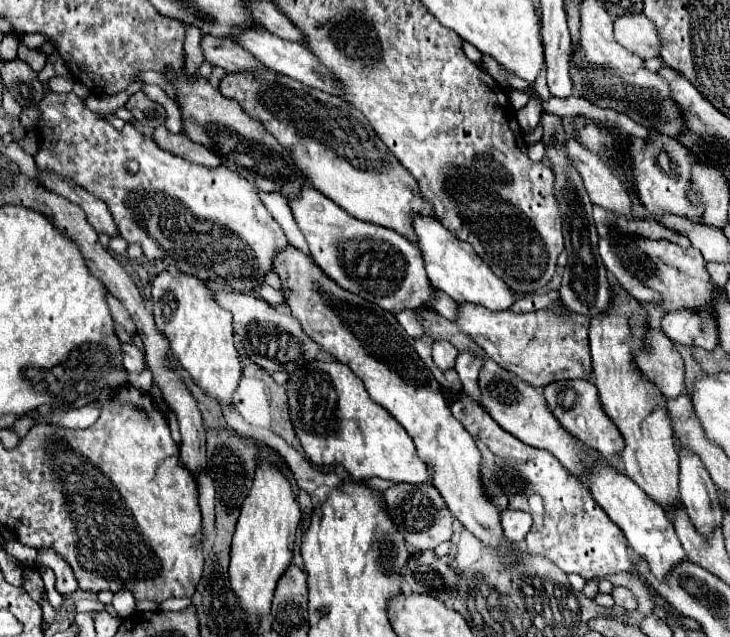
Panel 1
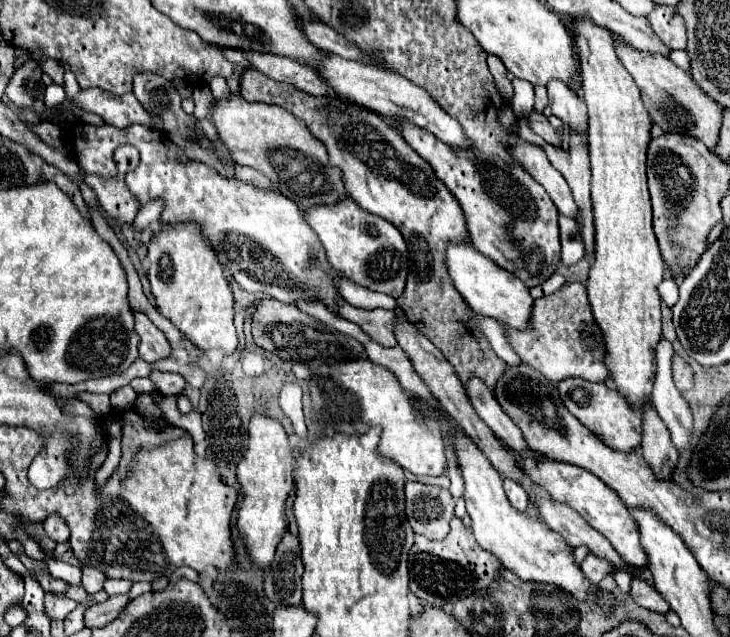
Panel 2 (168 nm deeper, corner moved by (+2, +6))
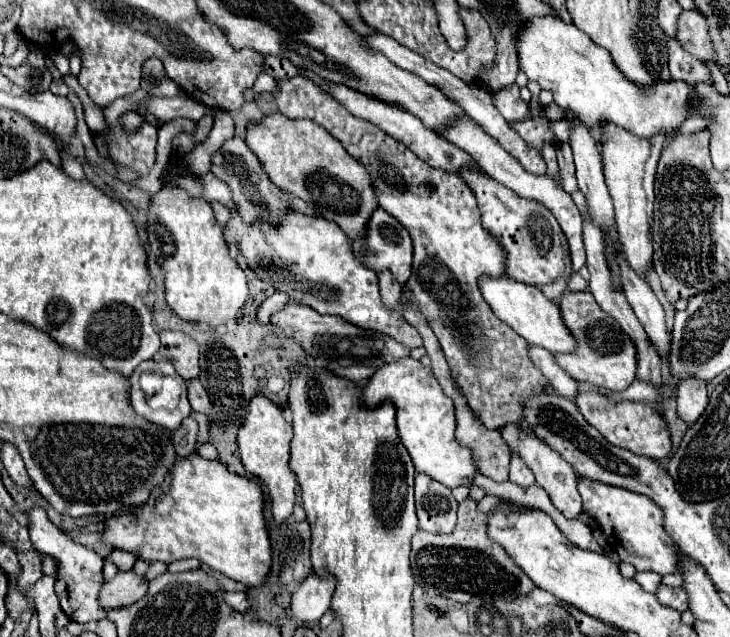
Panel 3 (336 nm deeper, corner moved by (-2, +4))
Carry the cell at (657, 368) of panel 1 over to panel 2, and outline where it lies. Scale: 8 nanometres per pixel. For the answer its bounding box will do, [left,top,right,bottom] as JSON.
[672,353,694,391]

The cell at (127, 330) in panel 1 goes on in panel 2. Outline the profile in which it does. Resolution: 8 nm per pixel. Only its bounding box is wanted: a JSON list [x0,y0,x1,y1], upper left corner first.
[132,311,170,363]

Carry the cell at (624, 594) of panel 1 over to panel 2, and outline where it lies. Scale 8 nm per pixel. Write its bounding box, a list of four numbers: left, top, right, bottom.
[630,579,670,613]

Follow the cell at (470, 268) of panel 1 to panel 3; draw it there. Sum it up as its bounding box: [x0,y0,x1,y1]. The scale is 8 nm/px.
[480,277,576,353]

